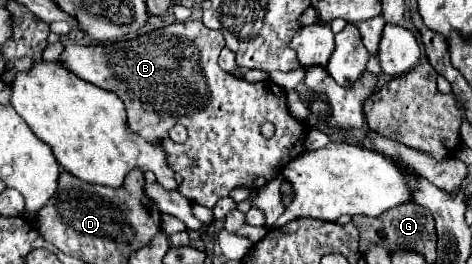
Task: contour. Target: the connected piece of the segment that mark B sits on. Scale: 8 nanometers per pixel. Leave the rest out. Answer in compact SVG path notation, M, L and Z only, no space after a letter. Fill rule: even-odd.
M186 21L148 31L128 41L108 43L108 47L68 45L58 61L68 71L76 73L76 77L100 89L114 91L126 103L130 129L148 141L162 141L168 153L170 167L174 167L174 171L180 173L184 179L182 185L178 185L178 191L190 201L212 209L222 197L228 197L228 193L236 187L246 187L254 191L264 187L270 179L278 177L282 167L296 155L300 155L308 133L308 127L304 129L304 125L300 121L294 121L290 111L286 111L286 91L282 87L274 85L272 81L250 83L220 69L218 55L222 49L222 33L208 29L202 21ZM264 121L270 121L276 127L276 133L270 139L260 133L260 125ZM176 123L188 129L188 141L182 145L174 143L168 137L168 131Z

